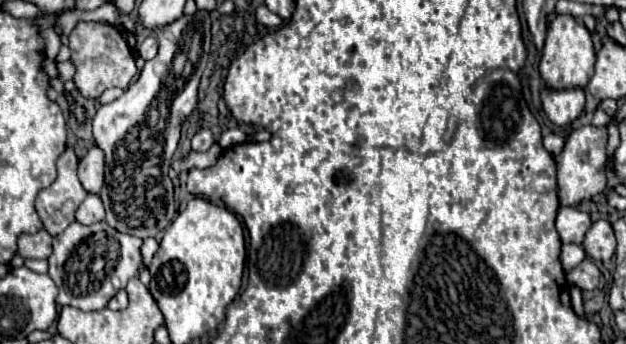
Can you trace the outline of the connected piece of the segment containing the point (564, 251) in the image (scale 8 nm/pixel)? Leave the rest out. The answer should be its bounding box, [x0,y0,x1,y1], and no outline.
[560,244,585,271]

